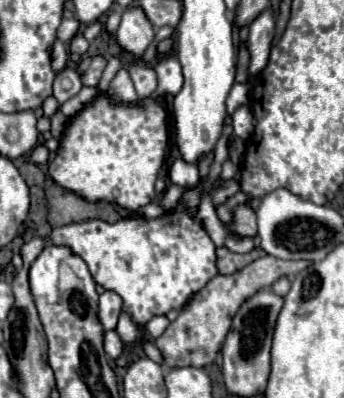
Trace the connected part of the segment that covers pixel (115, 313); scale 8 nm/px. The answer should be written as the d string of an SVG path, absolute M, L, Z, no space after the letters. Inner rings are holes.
M104 290L100 294L100 310L98 310L98 318L104 326L104 330L114 330L116 328L120 310L122 310L122 298L112 290Z

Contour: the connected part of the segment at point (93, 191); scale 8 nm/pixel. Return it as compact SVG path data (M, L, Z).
M100 94L76 118L70 120L60 140L60 152L48 166L48 174L56 184L84 196L86 200L106 200L112 204L122 204L128 210L136 212L138 208L150 204L156 196L154 182L164 162L166 146L168 146L168 126L166 126L166 112L162 106L158 106L154 100L144 100L144 106L138 104L120 106L106 94Z

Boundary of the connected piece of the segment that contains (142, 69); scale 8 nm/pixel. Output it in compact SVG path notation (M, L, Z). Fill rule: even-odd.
M130 64L130 76L140 98L148 98L156 90L156 72L144 64Z

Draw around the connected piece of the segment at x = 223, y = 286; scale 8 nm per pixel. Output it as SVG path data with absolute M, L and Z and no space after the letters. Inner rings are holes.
M264 256L252 264L248 264L242 272L232 274L232 276L222 276L218 274L216 278L212 278L208 282L208 286L204 286L204 290L196 292L190 302L188 308L180 310L178 318L166 328L166 332L154 340L154 344L158 346L158 350L164 356L164 362L168 368L176 368L176 366L196 366L202 368L206 364L212 364L224 344L224 338L230 330L232 318L238 312L238 308L242 306L242 302L252 296L254 292L260 290L260 286L270 286L276 278L280 276L288 276L288 274L300 274L300 270L308 268L312 262L288 262L288 260L280 260L280 258L272 258L272 256Z

